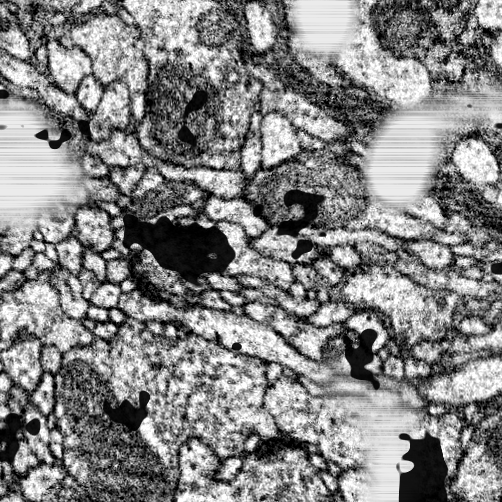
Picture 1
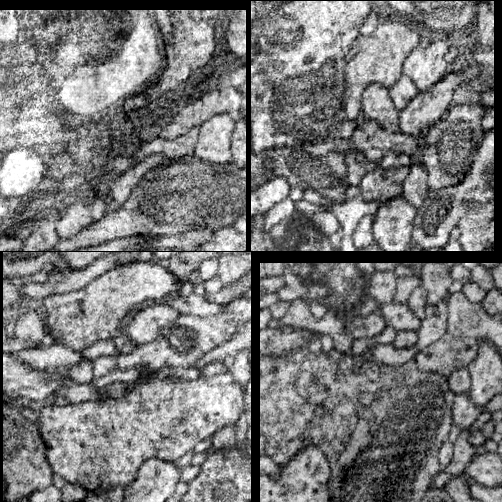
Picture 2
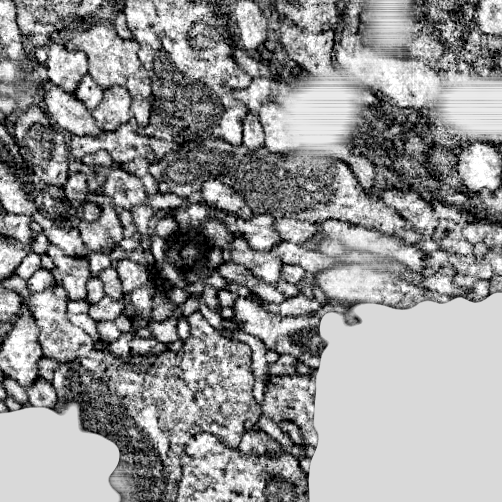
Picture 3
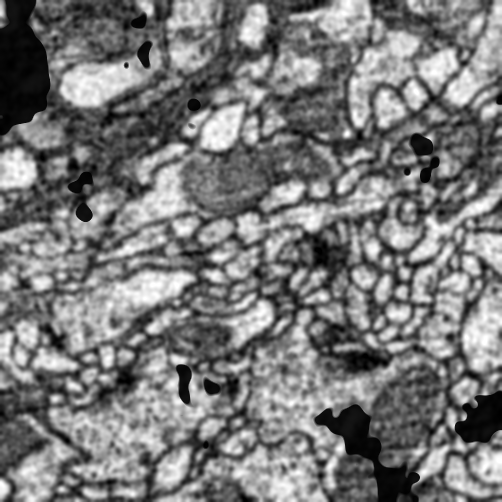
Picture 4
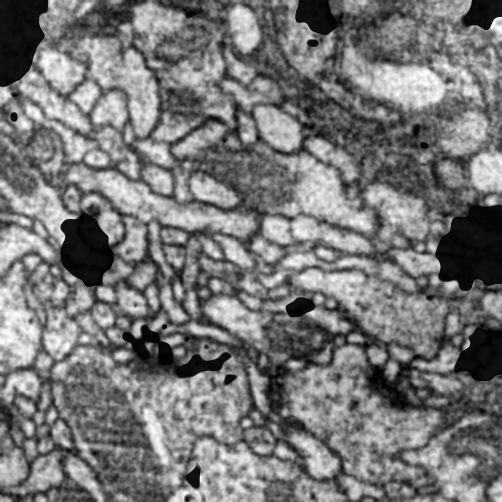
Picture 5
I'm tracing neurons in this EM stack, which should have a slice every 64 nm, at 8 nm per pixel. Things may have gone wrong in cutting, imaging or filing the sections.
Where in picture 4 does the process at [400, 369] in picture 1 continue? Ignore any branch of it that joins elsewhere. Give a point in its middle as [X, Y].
[87, 377]

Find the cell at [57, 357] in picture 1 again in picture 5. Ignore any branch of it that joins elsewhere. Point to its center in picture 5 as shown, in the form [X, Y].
[43, 364]

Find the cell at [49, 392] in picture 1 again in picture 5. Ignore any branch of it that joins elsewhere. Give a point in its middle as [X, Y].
[25, 383]

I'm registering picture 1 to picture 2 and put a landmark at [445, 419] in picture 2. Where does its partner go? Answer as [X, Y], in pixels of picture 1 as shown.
[59, 401]

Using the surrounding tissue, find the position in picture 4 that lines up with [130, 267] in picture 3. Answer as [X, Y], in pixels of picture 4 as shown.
[371, 267]

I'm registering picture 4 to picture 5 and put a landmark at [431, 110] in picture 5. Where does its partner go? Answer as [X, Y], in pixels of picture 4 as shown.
[70, 110]

